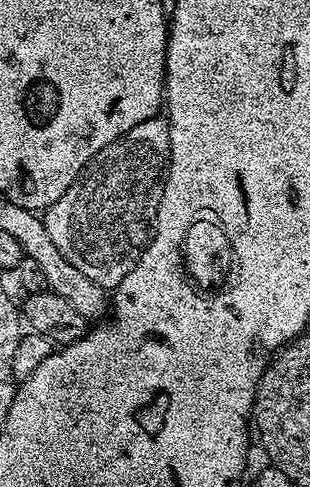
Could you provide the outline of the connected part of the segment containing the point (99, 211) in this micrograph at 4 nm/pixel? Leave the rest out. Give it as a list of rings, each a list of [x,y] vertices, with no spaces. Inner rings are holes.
[[[158,116],[151,120],[143,120],[143,124],[135,124],[131,132],[117,138],[107,148],[103,148],[90,160],[81,174],[55,204],[44,211],[45,227],[51,240],[79,272],[85,273],[90,280],[95,280],[107,292],[112,291],[131,272],[131,268],[139,260],[146,242],[151,237],[151,227],[157,220],[157,209],[161,199],[161,188],[165,184],[165,176],[169,168],[169,149],[171,136],[169,123]]]

